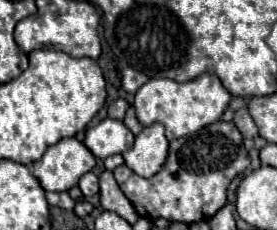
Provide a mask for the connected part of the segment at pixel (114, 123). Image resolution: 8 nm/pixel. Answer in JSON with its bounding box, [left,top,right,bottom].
[85,118,133,158]

